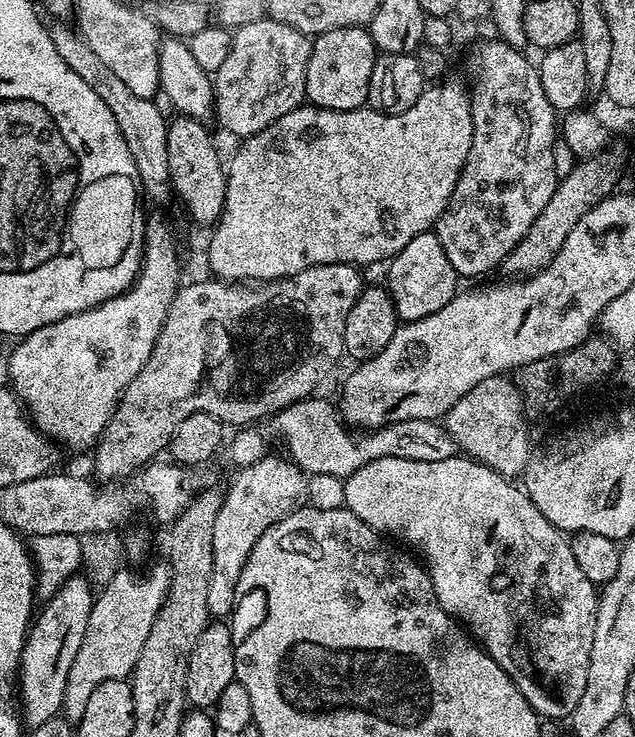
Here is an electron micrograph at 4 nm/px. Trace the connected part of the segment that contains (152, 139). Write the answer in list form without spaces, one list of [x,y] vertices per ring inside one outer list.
[[[64,22],[53,24],[56,25],[51,25],[50,31],[54,50],[58,50],[62,62],[66,62],[66,66],[70,66],[70,70],[74,70],[74,74],[78,74],[78,78],[82,78],[82,82],[86,82],[86,86],[90,86],[94,90],[94,94],[98,94],[98,98],[102,98],[102,102],[106,102],[106,106],[110,106],[110,114],[114,114],[114,122],[118,122],[118,130],[122,130],[126,150],[130,150],[130,158],[134,158],[139,187],[143,191],[145,188],[158,203],[166,203],[168,195],[171,197],[174,192],[170,178],[170,166],[166,162],[168,120],[160,113],[160,108],[156,105],[157,101],[155,99],[147,100],[134,94],[134,90],[130,90],[130,86],[126,86],[126,82],[122,82],[122,78],[117,78],[114,70],[110,70],[110,66],[106,66],[106,62],[102,62],[102,58],[98,58],[98,54],[94,54],[94,50],[90,50],[90,46],[79,31],[73,27],[72,29],[67,28],[64,25],[67,23]]]

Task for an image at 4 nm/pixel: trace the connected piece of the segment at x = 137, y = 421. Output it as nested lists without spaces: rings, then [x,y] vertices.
[[[319,264],[289,276],[287,280],[270,280],[257,283],[255,286],[248,282],[229,282],[219,278],[207,278],[208,280],[200,280],[197,284],[185,283],[170,302],[166,322],[158,334],[158,342],[150,354],[146,366],[142,366],[142,370],[138,370],[134,382],[130,382],[130,386],[126,386],[126,390],[122,394],[122,398],[110,418],[110,422],[105,426],[102,435],[100,435],[100,439],[94,449],[97,476],[95,476],[95,479],[100,482],[116,482],[135,473],[143,468],[144,465],[153,463],[159,457],[156,455],[159,452],[163,453],[167,449],[178,422],[182,422],[182,418],[190,418],[190,414],[205,412],[214,418],[218,418],[228,426],[231,426],[231,424],[236,424],[235,426],[252,426],[257,423],[255,420],[264,420],[267,416],[268,419],[275,417],[277,412],[288,408],[294,402],[309,399],[315,393],[312,391],[319,386],[320,379],[331,370],[332,363],[339,356],[343,357],[345,355],[346,317],[350,315],[350,309],[354,306],[354,302],[358,302],[361,292],[366,287],[366,281],[360,277],[360,272],[361,269],[354,264]]]

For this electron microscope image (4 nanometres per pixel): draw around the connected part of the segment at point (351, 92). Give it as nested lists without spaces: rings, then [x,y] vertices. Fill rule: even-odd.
[[[367,27],[326,30],[312,40],[312,53],[306,66],[306,90],[309,105],[330,110],[354,110],[367,105],[370,70],[378,55],[376,43]]]

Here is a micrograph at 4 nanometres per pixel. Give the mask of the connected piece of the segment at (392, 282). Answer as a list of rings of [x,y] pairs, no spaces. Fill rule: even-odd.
[[[429,230],[418,234],[418,238],[410,238],[400,253],[392,257],[387,268],[388,297],[401,321],[426,318],[434,314],[434,310],[442,310],[442,306],[458,294],[456,271],[450,266],[450,258],[446,258],[446,250],[442,250],[442,242],[438,242],[435,231]]]

